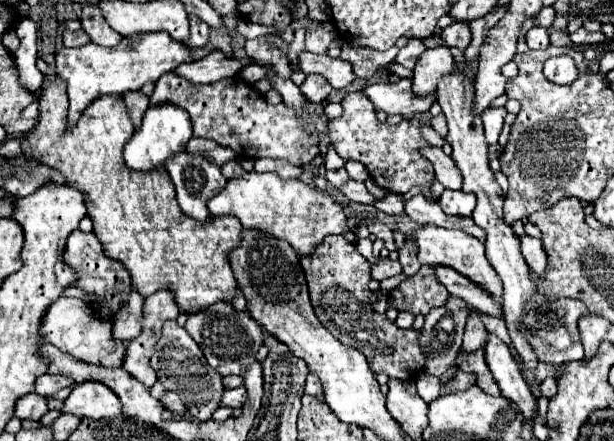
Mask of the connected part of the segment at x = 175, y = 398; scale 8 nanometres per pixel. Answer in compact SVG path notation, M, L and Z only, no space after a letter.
M167 391L167 393L159 399L159 403L161 403L161 407L169 409L169 411L175 413L175 415L185 415L185 407L181 407L181 399L179 399L179 395L173 393L173 391Z

